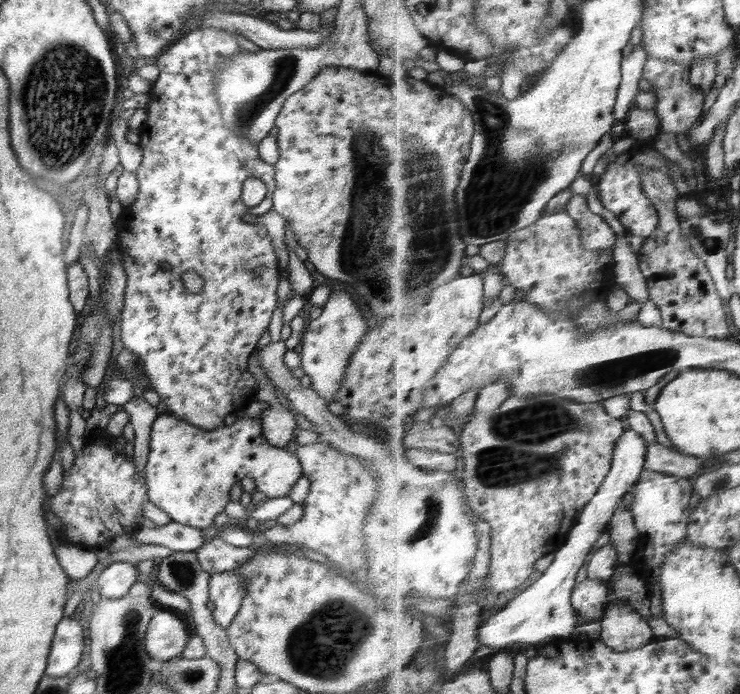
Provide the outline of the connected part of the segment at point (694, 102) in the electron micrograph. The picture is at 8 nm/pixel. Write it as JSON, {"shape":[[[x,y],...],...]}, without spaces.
{"shape":[[[649,58],[644,72],[644,78],[652,84],[653,92],[660,97],[658,102],[658,115],[662,118],[662,132],[674,134],[688,134],[687,130],[698,122],[698,118],[704,114],[704,100],[706,94],[698,86],[692,84],[692,66],[678,64],[672,60],[662,58]]]}

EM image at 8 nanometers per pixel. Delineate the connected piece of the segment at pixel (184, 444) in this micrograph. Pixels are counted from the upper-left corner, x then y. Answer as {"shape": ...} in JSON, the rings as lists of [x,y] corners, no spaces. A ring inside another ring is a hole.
{"shape":[[[170,412],[160,413],[151,426],[148,460],[145,479],[148,487],[148,500],[162,509],[172,521],[194,528],[210,527],[219,512],[229,503],[230,489],[242,478],[250,476],[255,480],[256,489],[268,498],[286,497],[296,481],[303,475],[298,458],[283,448],[266,444],[262,437],[262,422],[258,418],[240,415],[232,425],[218,426],[206,431],[186,421],[180,420]]]}

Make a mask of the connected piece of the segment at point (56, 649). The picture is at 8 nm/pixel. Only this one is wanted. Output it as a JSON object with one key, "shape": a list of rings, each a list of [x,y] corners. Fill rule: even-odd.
{"shape":[[[62,617],[53,635],[50,654],[47,656],[45,676],[66,677],[76,670],[84,649],[84,634],[80,622],[70,617]]]}

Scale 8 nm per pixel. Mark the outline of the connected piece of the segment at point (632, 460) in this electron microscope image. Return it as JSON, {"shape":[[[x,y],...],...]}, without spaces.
{"shape":[[[628,429],[618,443],[613,460],[613,470],[606,482],[600,487],[598,494],[586,505],[579,518],[579,523],[570,533],[570,540],[555,552],[555,559],[544,574],[522,593],[509,601],[500,612],[492,615],[479,630],[481,645],[491,647],[495,651],[507,650],[514,644],[527,643],[538,645],[542,640],[573,640],[576,626],[582,622],[581,614],[573,603],[573,594],[578,584],[578,574],[582,566],[588,562],[592,548],[602,538],[602,534],[610,527],[611,520],[618,510],[624,496],[638,484],[642,472],[646,470],[648,461],[648,440],[636,430]]]}

